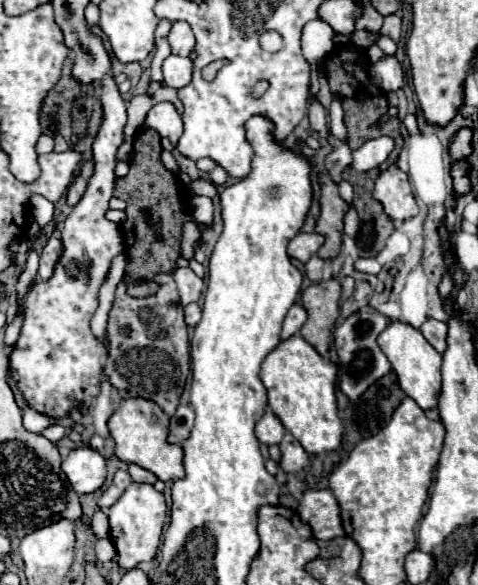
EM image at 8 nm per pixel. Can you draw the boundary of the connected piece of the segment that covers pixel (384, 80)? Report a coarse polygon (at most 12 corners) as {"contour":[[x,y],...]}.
{"contour":[[387,57],[369,65],[369,77],[385,93],[405,85],[399,61]]}

